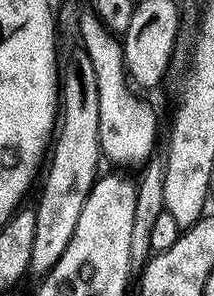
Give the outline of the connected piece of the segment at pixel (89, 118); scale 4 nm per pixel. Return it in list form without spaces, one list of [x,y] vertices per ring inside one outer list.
[[[78,47],[62,75],[62,120],[52,149],[52,167],[46,184],[45,179],[41,184],[42,200],[36,203],[36,239],[29,272],[35,280],[45,279],[60,265],[60,257],[68,253],[68,245],[72,245],[72,237],[76,237],[80,213],[84,213],[84,205],[100,177],[103,154],[99,131],[99,77],[90,55]]]

